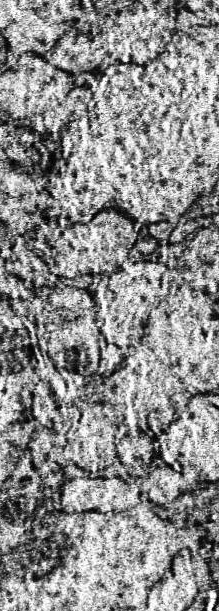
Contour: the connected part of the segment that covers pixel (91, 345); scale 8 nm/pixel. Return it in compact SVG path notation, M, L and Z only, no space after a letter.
M77 318L51 334L47 356L55 368L75 374L93 374L99 362L99 330L93 320Z

